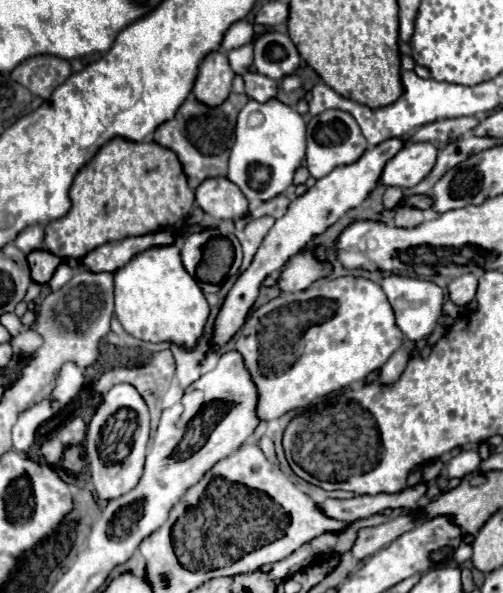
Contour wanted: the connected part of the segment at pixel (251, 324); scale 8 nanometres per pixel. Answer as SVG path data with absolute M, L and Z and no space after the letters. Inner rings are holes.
M338 277L318 287L310 287L298 293L282 293L280 297L258 307L242 325L236 341L236 349L242 353L246 369L256 381L260 401L260 419L270 421L280 415L302 409L310 401L338 391L358 379L364 379L374 369L380 369L390 355L402 347L404 333L396 325L396 315L388 303L382 287L362 277Z

